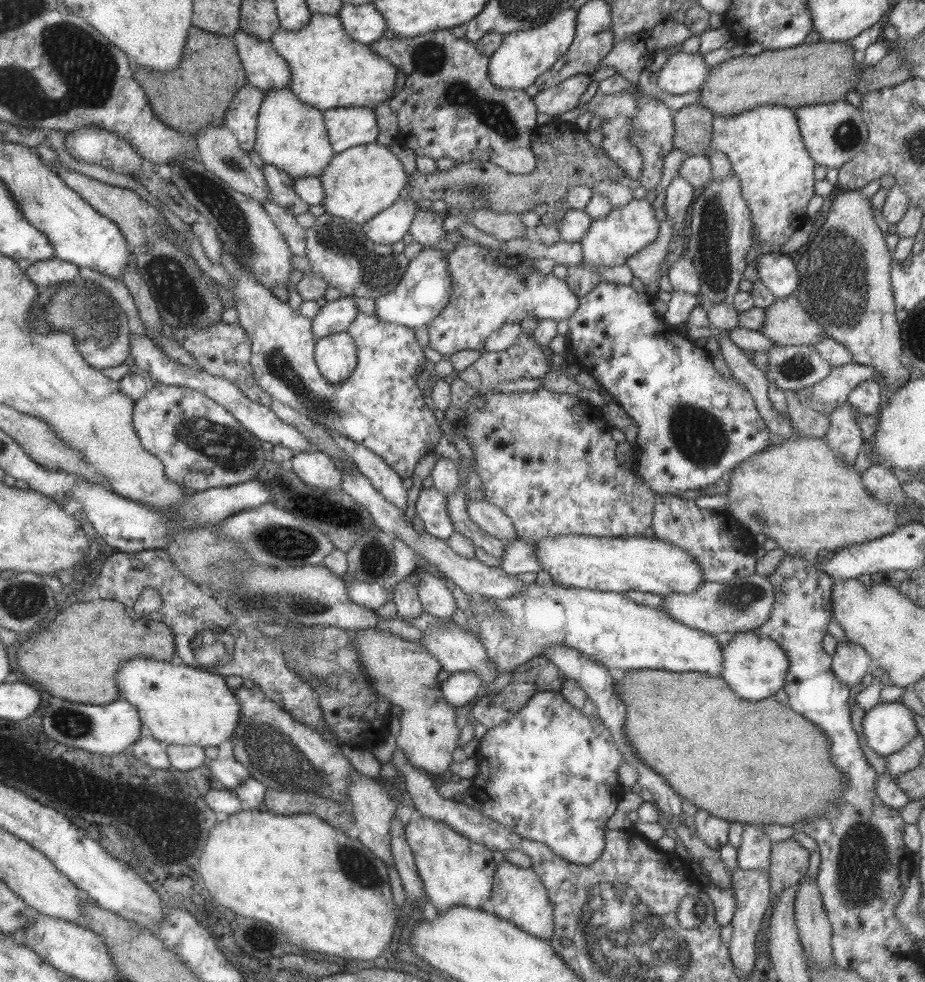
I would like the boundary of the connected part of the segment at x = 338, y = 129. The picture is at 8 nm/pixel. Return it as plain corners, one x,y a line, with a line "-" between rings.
330,108
322,111
322,117
334,154
376,142
378,126
375,113
370,108

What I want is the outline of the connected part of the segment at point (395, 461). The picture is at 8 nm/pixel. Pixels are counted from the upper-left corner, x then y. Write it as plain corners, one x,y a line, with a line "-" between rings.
223,244
220,250
220,265
228,272
231,279
233,279
234,288
230,291
233,293
234,309
237,311
238,325
247,333
248,340
251,341
250,346
250,367
252,370
252,377
256,380
256,383
272,398
279,402
289,406
289,408
297,411
303,416
307,416
313,423
321,424
323,428
330,428
332,431
338,432
341,436
345,436
349,440
362,444
365,448
374,452
377,456
380,456
402,479
405,477
411,477
413,474
413,467
417,464
419,458
425,456
429,452
433,452
433,447
440,443
441,431
439,430
439,413
430,405
429,401
421,396
421,391
415,385
414,377
421,371
415,368
424,368
425,358
421,347
415,341
413,337
413,328
407,328
400,324
388,323
379,320
375,315
365,314
359,311
353,321
349,323
346,328
346,333
354,339
354,343
357,345
356,351
356,367
353,372
344,380
343,384
331,384
327,382
318,371
314,361
314,336
310,329
310,318
303,317
299,312
287,304
287,302
281,302
278,300
268,288
257,284
255,280
251,278
252,274
248,273
232,256
223,248

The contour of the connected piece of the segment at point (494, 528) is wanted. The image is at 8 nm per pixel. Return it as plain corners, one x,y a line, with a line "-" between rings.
469,499
466,502
467,517
478,525
486,534
505,542
511,542
517,538
517,534
511,520
495,507
483,500

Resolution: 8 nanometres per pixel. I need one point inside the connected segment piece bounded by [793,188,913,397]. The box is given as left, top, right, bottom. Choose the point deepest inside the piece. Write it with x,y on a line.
844,275

